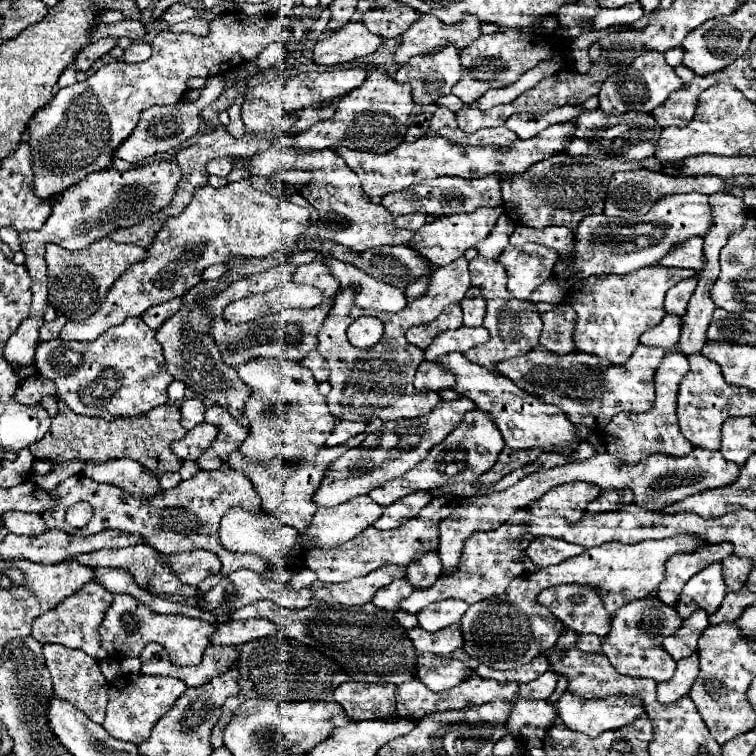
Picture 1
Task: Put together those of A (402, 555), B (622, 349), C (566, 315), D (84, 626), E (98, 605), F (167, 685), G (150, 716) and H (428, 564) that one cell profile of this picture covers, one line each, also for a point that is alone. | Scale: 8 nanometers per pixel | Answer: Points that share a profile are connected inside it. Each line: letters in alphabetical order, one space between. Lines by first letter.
A
B
C
D E
F G
H

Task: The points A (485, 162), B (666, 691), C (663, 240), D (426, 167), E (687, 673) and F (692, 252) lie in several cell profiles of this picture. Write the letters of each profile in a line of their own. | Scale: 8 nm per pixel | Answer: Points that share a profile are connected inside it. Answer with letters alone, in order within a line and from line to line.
A D
B E
C
F

